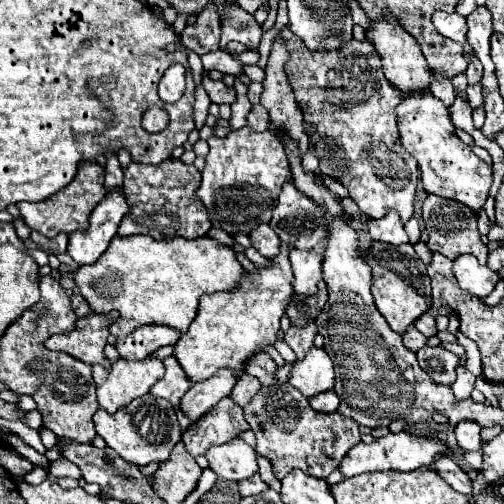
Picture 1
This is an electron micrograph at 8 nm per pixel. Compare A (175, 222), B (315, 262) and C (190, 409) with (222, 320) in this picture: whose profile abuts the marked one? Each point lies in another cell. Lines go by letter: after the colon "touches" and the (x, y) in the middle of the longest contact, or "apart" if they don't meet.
A: apart
B: touches (292, 270)
C: touches (215, 373)

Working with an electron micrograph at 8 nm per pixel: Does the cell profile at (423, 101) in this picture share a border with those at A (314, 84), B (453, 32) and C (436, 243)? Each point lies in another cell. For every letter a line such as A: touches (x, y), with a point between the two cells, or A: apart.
A: touches (400, 140)
B: apart
C: touches (454, 199)

